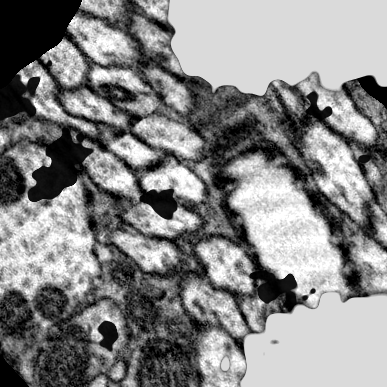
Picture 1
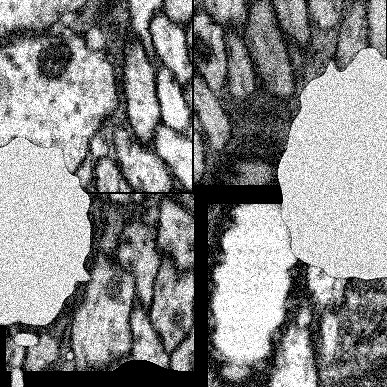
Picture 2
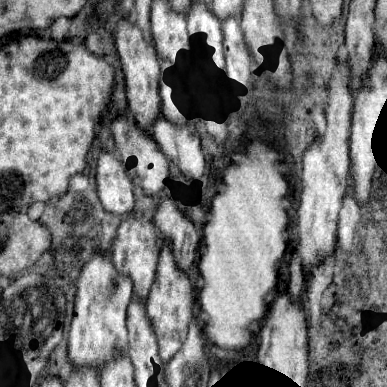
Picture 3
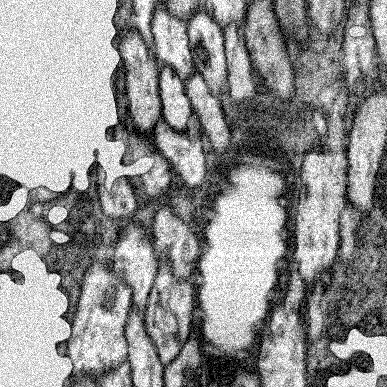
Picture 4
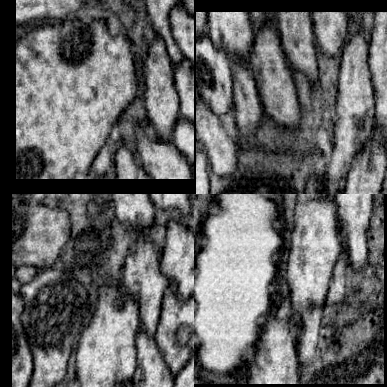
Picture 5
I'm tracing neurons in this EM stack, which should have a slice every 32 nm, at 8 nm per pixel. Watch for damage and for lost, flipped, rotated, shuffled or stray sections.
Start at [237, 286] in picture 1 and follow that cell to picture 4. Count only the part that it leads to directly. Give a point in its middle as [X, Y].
[173, 240]

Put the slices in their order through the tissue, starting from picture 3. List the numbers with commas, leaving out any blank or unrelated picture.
3, 4, 2, 5, 1

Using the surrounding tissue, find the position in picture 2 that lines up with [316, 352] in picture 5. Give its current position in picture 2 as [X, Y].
[334, 365]

